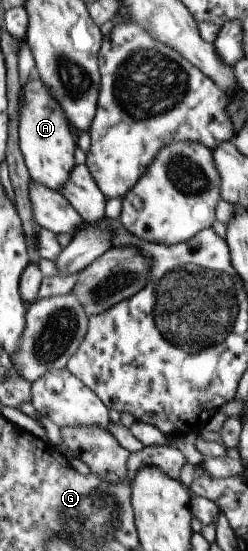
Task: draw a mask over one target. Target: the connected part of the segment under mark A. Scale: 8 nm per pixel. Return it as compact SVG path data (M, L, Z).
M34 72L29 75L21 91L17 138L24 165L30 179L58 192L74 165L72 154L77 145L72 137L70 124L60 104Z

